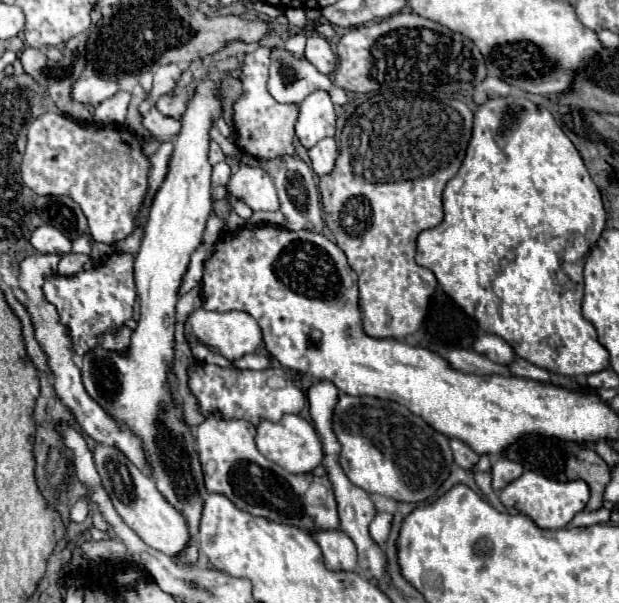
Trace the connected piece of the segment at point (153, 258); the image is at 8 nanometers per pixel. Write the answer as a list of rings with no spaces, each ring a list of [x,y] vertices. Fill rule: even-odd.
[[[201,80],[195,86],[195,90],[187,102],[187,108],[179,120],[181,130],[175,136],[173,158],[169,160],[169,174],[165,176],[165,182],[159,186],[159,190],[153,198],[151,214],[149,214],[145,234],[143,234],[143,242],[141,242],[139,252],[135,254],[135,284],[137,284],[137,294],[139,294],[139,304],[141,304],[141,318],[139,318],[137,330],[131,336],[129,352],[125,356],[119,356],[117,352],[109,352],[109,350],[103,350],[101,346],[97,346],[83,356],[83,370],[81,370],[83,384],[85,384],[87,392],[91,394],[91,398],[95,398],[113,418],[117,418],[121,424],[127,424],[137,436],[143,438],[143,444],[145,444],[145,450],[147,450],[147,456],[151,462],[151,470],[153,470],[153,480],[155,480],[159,492],[167,498],[169,504],[173,504],[177,510],[181,510],[183,516],[187,518],[187,526],[189,526],[189,532],[193,538],[177,560],[179,564],[187,564],[187,566],[195,564],[199,558],[195,536],[199,530],[199,518],[201,518],[203,500],[205,500],[207,490],[203,484],[203,472],[201,472],[199,456],[195,452],[193,432],[183,422],[183,412],[173,406],[171,394],[165,386],[167,368],[173,364],[173,328],[175,328],[175,324],[167,324],[167,318],[175,322],[177,290],[179,290],[181,278],[187,270],[191,254],[203,242],[203,230],[205,230],[207,218],[211,214],[211,164],[207,160],[209,142],[211,142],[209,130],[215,126],[215,120],[221,116],[221,112],[223,112],[221,92],[219,92],[217,84],[213,80]]]

